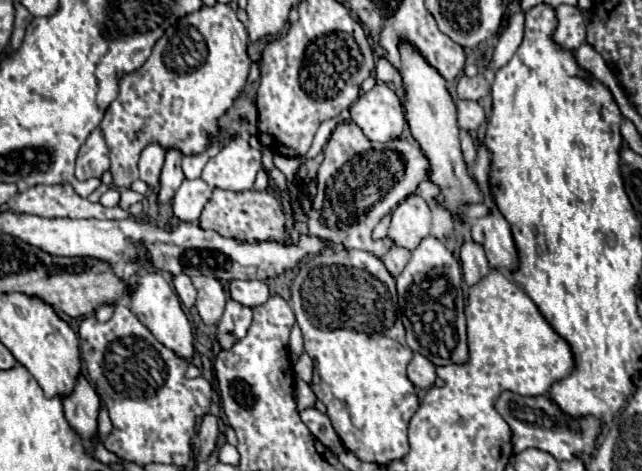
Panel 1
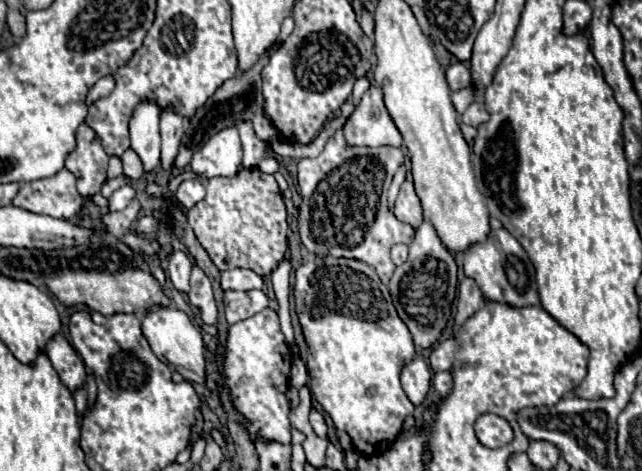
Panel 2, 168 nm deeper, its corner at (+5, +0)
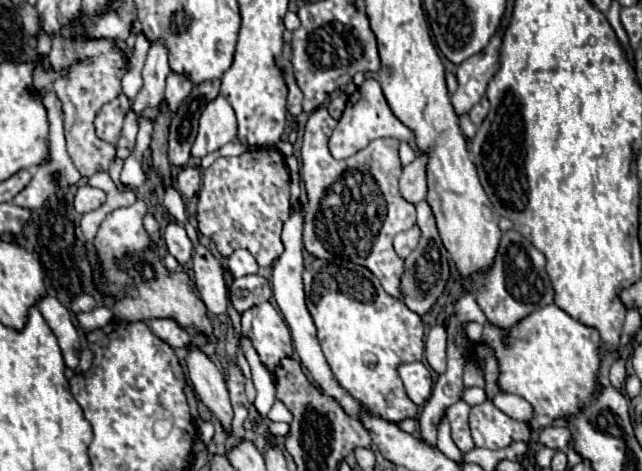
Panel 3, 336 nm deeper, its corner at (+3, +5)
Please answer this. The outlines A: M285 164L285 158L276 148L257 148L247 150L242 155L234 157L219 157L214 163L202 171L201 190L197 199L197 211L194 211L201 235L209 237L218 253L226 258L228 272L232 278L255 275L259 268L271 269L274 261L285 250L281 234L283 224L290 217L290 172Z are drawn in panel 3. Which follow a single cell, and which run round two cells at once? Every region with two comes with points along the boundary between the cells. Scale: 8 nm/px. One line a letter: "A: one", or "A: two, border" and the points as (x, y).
A: two, border (226, 258), (235, 250), (244, 248), (260, 267)

